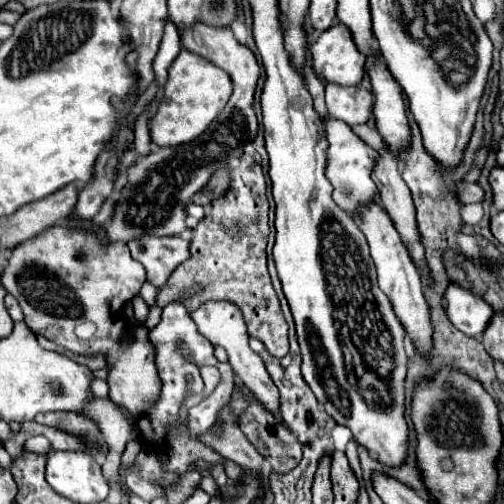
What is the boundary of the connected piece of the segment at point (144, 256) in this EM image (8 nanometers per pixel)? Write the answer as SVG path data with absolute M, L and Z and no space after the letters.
M152 237L128 243L130 253L146 269L148 281L154 287L162 287L170 273L184 261L190 259L190 241L182 237Z

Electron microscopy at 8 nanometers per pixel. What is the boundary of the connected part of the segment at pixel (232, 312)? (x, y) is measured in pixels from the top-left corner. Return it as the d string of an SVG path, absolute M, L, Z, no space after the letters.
M208 301L204 305L200 305L196 311L192 311L192 321L196 323L198 331L212 343L218 347L224 347L228 353L228 361L236 373L236 377L244 383L244 387L248 387L248 391L252 393L252 397L274 417L280 415L280 395L278 389L274 385L274 381L270 379L262 359L258 353L254 353L248 345L248 333L246 333L246 321L242 317L242 311L230 303L230 301Z

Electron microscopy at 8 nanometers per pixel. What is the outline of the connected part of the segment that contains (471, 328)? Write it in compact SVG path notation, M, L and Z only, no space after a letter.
M450 283L444 297L448 319L456 329L460 329L468 337L480 337L486 331L494 311L490 311L490 307L482 303L482 299L474 299L470 291L462 291L462 287L454 283Z

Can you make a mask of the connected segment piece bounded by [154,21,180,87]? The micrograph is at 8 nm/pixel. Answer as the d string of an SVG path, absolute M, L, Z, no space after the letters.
M166 21L160 51L154 59L154 73L156 73L156 81L160 83L160 87L166 83L166 71L178 53L180 53L180 33L170 21Z

